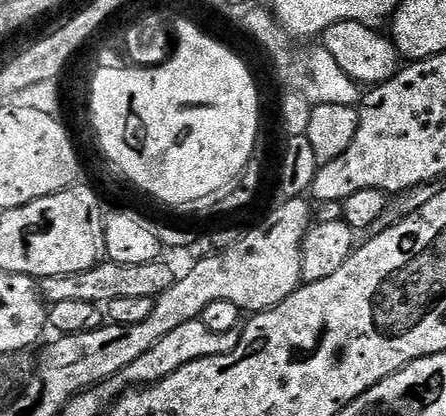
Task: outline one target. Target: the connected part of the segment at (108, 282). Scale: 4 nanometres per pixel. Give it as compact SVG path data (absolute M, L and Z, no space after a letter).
M104 259L102 264L89 270L81 270L77 274L42 277L38 281L39 295L48 305L57 302L93 302L105 306L110 300L151 302L155 297L165 294L165 290L169 290L169 286L173 286L177 279L177 272L163 263L162 259L158 259L153 262L141 262L141 266L125 266L121 262Z

